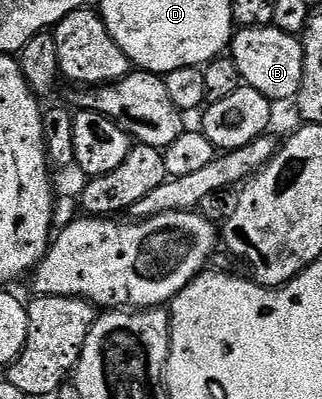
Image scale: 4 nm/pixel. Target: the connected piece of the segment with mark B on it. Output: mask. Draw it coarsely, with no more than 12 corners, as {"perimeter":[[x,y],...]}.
{"perimeter":[[274,24],[240,29],[229,54],[244,83],[290,103],[305,56]]}

